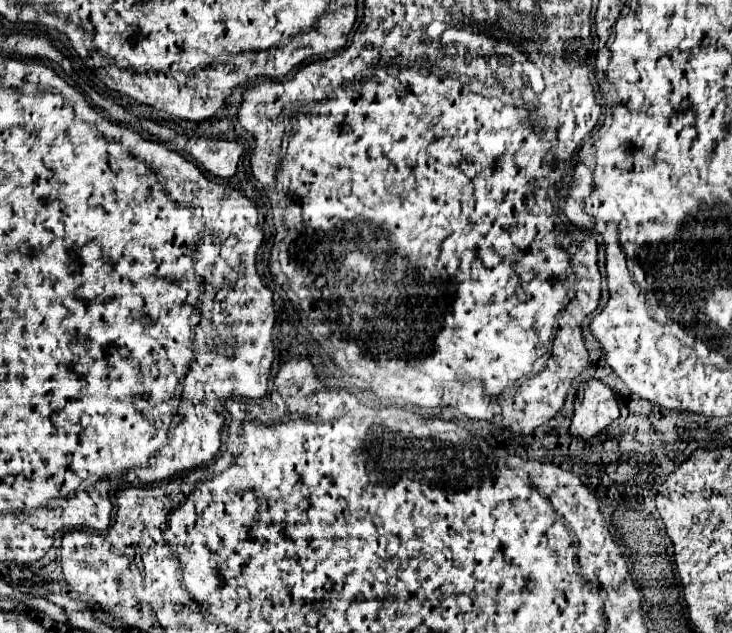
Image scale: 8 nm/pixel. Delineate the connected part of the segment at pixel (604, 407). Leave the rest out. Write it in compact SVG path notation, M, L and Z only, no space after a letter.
M589 378L579 384L571 434L591 438L609 426L615 418L619 418L619 404L613 390L605 382Z

